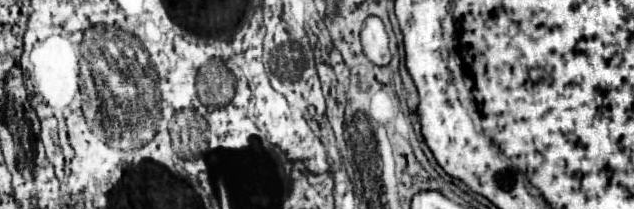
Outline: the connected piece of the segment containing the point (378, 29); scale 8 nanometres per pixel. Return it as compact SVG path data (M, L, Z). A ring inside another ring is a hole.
M366 17L364 27L360 31L362 47L366 57L376 65L388 65L390 63L390 49L388 49L388 35L384 29L384 23L380 17Z

